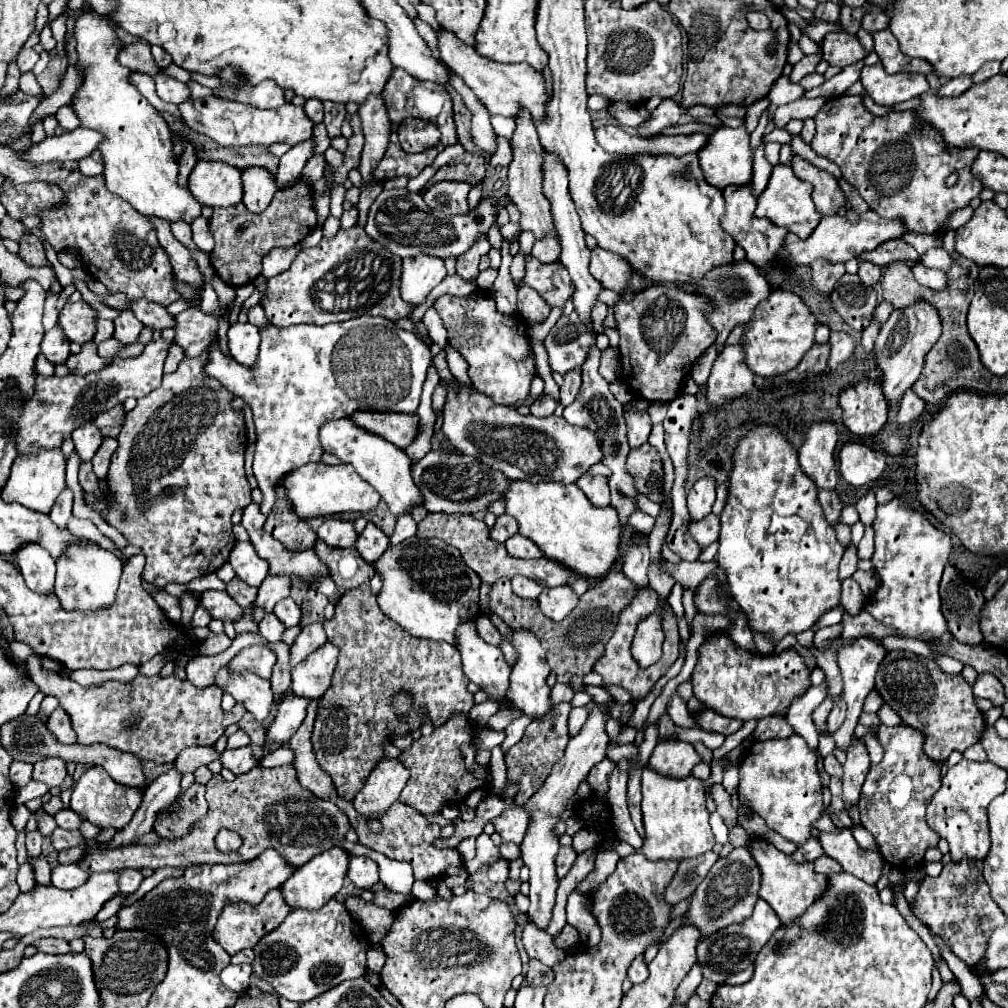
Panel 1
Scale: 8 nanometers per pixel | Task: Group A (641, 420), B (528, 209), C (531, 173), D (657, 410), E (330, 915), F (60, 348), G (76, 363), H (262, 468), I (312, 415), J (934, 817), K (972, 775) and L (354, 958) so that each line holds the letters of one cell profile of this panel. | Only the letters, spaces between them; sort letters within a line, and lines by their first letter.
A
B C
D
E L
F
G
H I
J K

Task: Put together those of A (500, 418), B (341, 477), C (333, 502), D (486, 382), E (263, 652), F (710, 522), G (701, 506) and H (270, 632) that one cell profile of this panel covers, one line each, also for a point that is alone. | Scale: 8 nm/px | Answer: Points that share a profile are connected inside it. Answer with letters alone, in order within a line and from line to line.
A
B C
D
E
F
G
H

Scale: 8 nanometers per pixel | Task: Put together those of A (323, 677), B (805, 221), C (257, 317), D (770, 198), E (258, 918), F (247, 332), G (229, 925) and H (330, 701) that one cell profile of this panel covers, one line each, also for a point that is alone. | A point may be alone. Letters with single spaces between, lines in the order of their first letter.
A
B D
C
E G
F
H

